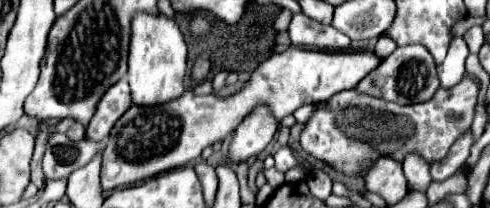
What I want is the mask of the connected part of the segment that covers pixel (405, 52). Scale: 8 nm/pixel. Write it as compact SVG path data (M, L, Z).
M421 44L399 46L393 54L389 54L381 62L381 66L377 66L373 72L369 72L357 84L359 92L365 92L367 96L373 96L373 98L383 98L383 100L389 100L389 102L397 102L397 104L425 102L435 94L437 88L439 88L439 78L437 78L433 56Z

